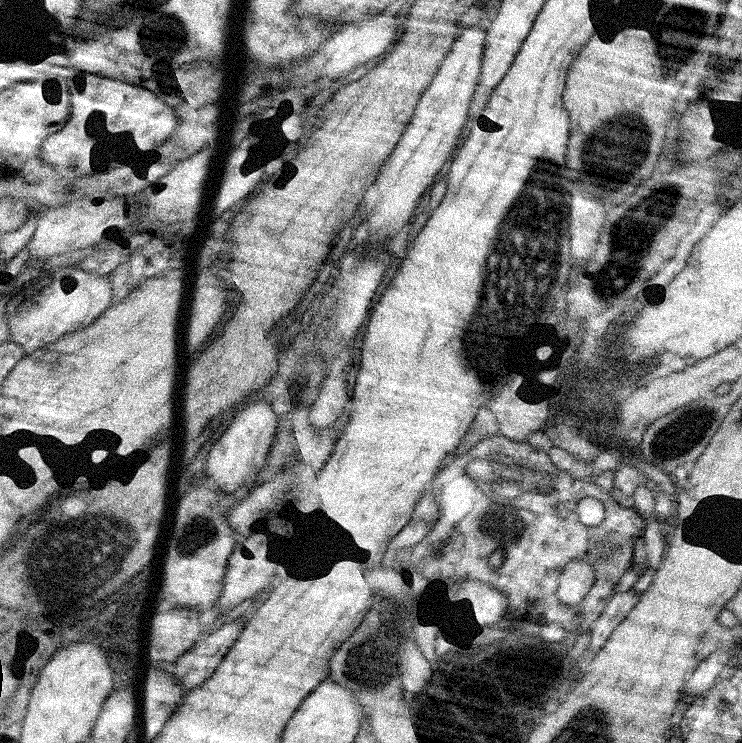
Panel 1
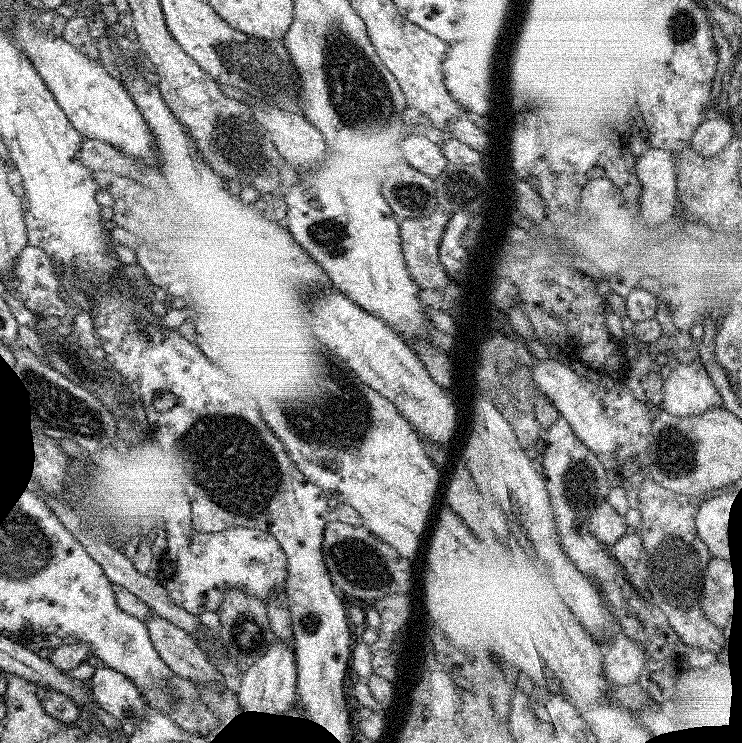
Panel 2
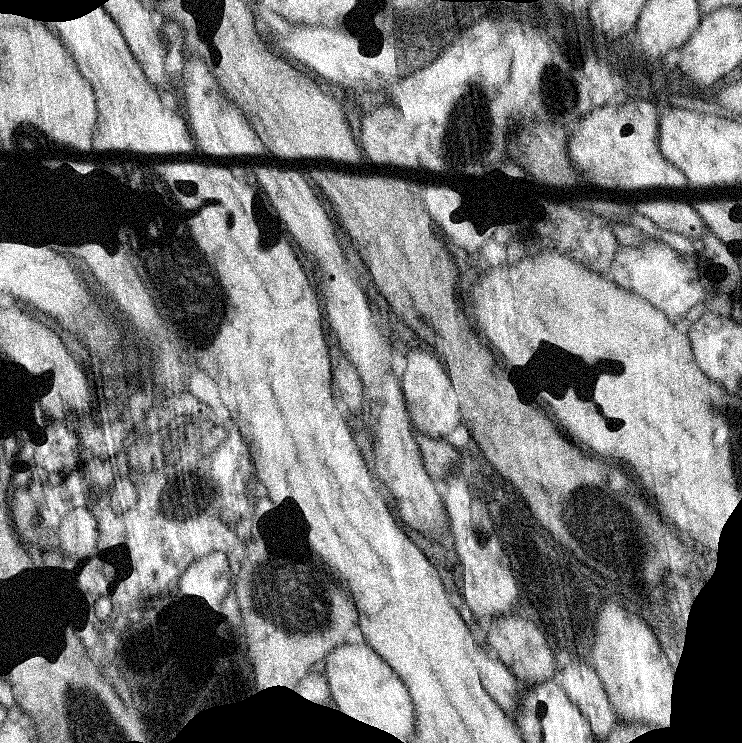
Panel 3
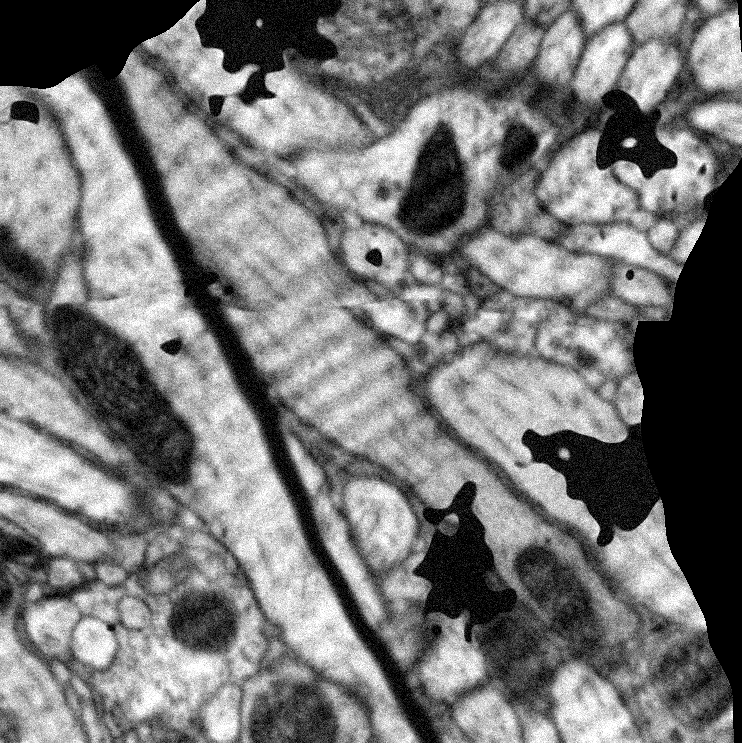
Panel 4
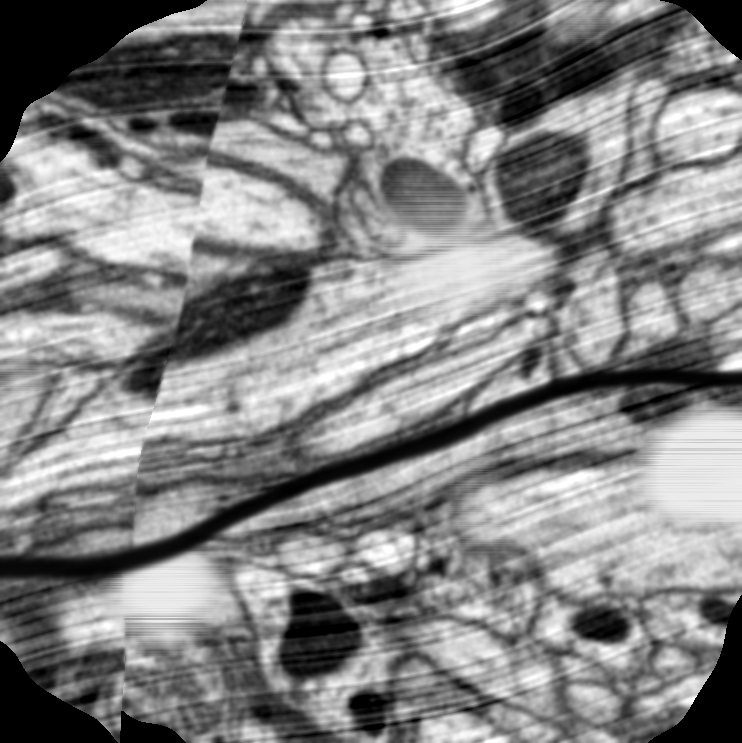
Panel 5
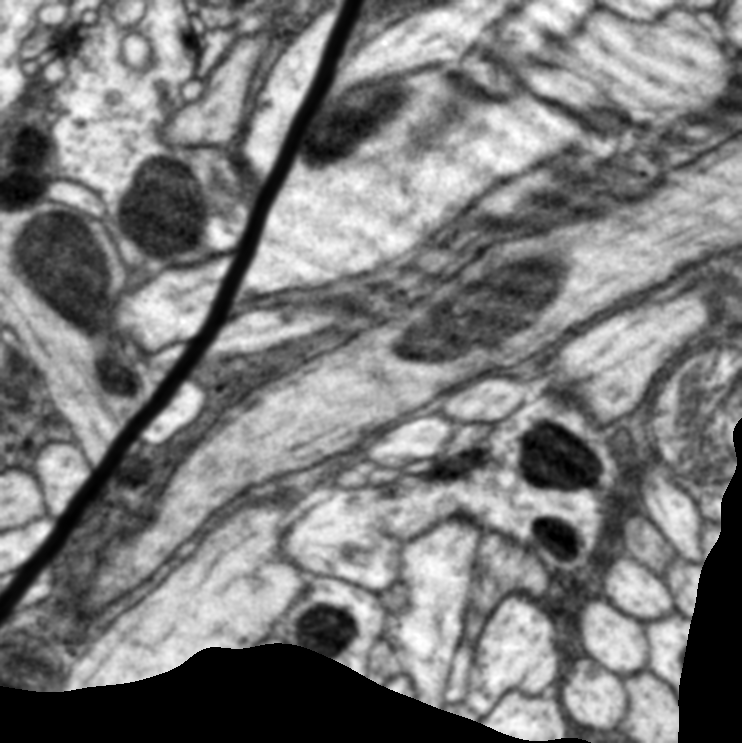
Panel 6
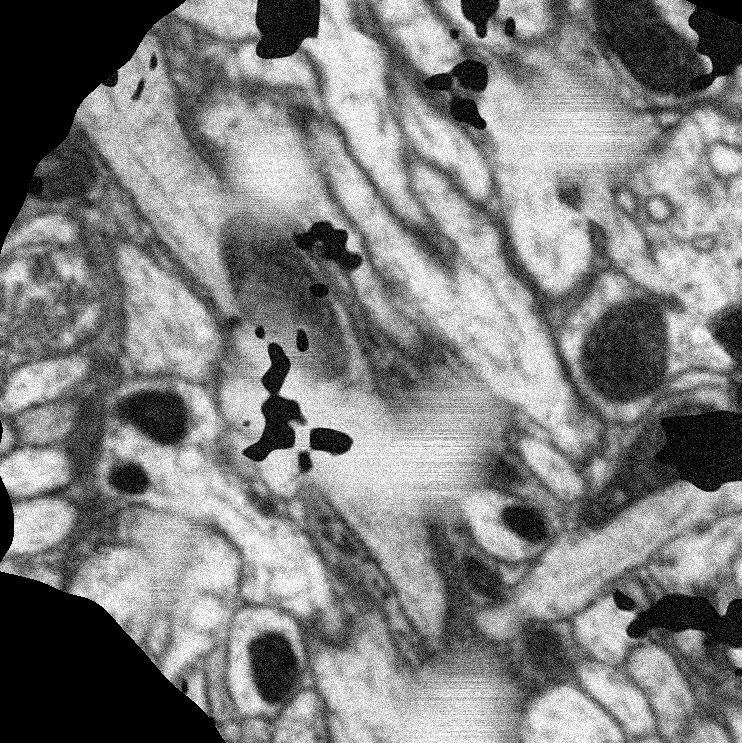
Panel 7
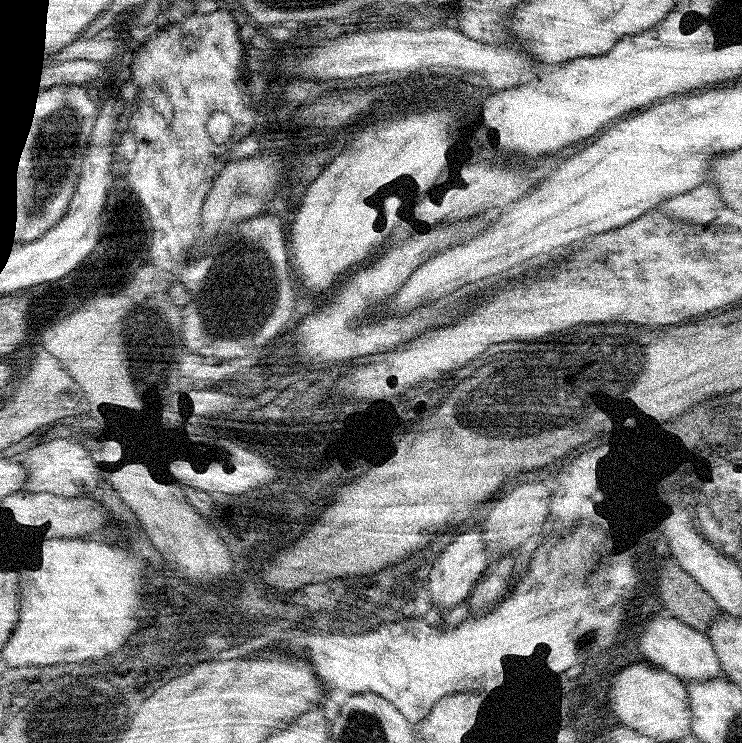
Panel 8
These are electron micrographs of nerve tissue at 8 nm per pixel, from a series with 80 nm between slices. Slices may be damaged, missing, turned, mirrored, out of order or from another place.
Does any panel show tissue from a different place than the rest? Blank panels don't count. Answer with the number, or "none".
2

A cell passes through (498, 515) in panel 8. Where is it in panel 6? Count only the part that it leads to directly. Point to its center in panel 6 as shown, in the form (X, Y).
(488, 401)

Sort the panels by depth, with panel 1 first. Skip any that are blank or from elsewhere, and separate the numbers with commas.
1, 3, 4, 5, 6, 7, 8

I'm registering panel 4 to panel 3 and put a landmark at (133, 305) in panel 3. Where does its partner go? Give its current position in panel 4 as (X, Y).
(112, 468)

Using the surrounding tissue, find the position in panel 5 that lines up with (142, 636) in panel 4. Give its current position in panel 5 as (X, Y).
(375, 124)

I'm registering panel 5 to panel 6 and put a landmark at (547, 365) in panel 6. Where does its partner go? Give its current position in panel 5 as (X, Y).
(258, 555)

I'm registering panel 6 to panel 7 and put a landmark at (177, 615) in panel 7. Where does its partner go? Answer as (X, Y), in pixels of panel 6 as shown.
(442, 654)

